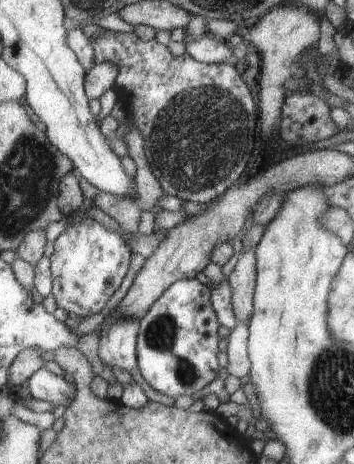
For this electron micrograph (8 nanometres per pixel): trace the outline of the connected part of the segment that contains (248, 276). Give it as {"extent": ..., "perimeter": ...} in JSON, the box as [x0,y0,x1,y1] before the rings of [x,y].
{"extent":[227,247,257,323],"perimeter":[[[256,247],[245,249],[245,253],[239,255],[234,270],[227,277],[233,287],[233,307],[236,318],[243,323],[251,323],[251,317],[255,313],[254,293],[257,281],[257,254]]]}

